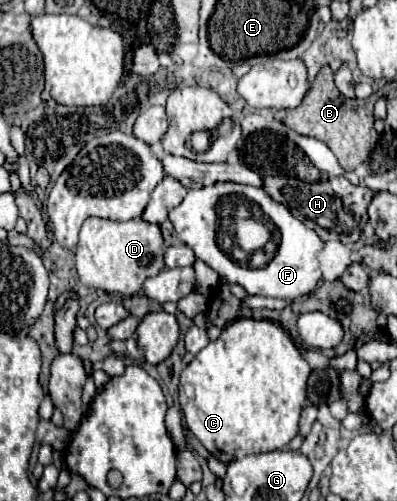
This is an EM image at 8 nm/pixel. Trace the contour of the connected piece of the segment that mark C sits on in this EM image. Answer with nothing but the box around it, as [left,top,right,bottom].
[180,318,310,464]

